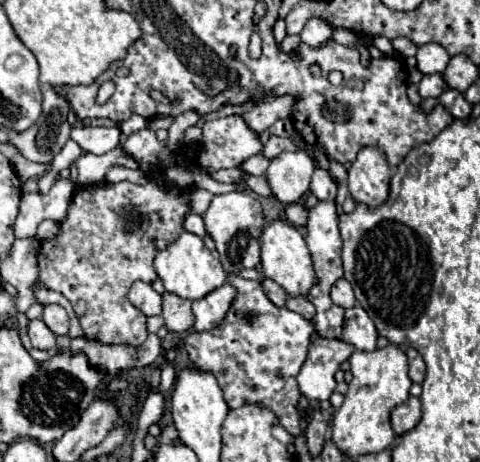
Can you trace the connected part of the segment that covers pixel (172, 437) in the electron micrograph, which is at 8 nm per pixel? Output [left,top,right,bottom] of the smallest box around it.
[157,423,179,445]

